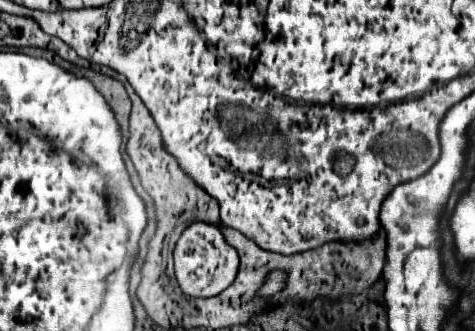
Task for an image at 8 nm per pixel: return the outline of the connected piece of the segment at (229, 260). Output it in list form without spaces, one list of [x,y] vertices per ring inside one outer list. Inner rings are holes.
[[[206,224],[204,230],[197,227],[187,227],[174,250],[174,266],[176,278],[182,292],[190,298],[210,298],[224,292],[230,284],[234,284],[234,276],[238,274],[238,252],[226,244],[222,236],[222,228]],[[186,236],[190,236],[190,246],[186,246]]]

